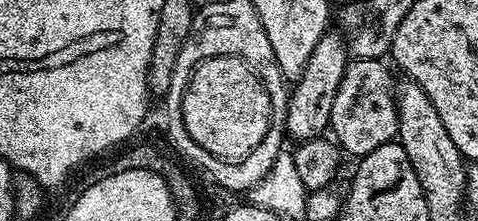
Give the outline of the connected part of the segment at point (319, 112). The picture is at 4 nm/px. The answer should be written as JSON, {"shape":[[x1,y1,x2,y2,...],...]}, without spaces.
{"shape":[[326,32,322,39,318,39,318,47,310,51,310,59,302,75,295,78,291,86,284,128,291,140,293,137,293,142,309,141,321,136,329,128,330,107,334,107,334,95,338,95,338,87,344,78,344,69,350,60,345,38,339,32,335,32]]}

